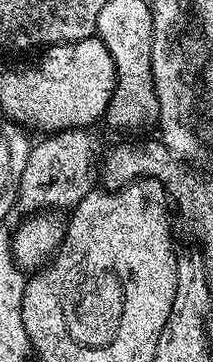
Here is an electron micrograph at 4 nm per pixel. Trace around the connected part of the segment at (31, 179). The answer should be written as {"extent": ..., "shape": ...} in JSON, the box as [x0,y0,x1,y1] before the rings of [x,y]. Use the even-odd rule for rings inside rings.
{"extent":[16,127,99,213],"shape":[[[75,127],[72,131],[54,131],[32,144],[29,150],[27,165],[23,167],[23,177],[19,181],[16,206],[22,207],[25,213],[61,213],[79,205],[89,191],[94,190],[99,179],[99,151],[97,155],[97,139],[92,130]]]}

